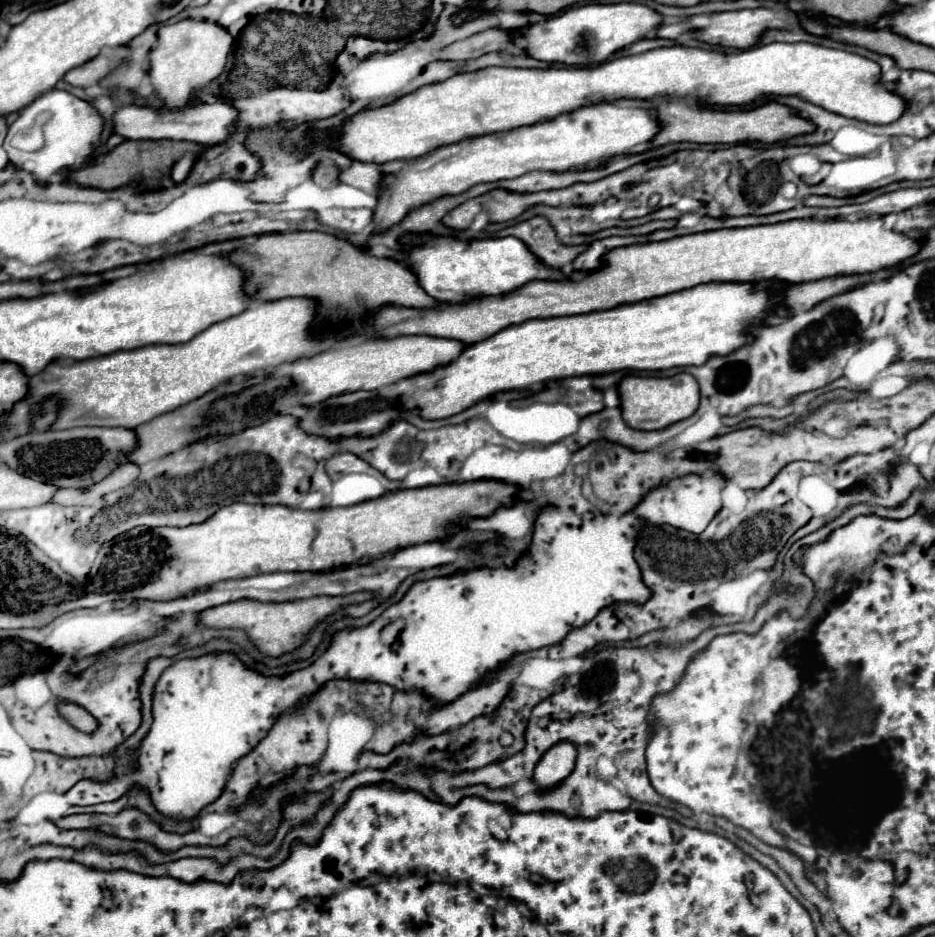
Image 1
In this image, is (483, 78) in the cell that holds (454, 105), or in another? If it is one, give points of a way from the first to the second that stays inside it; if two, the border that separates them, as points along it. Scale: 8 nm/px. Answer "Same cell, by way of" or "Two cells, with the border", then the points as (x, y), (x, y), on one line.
Same cell, by way of (471, 95)

